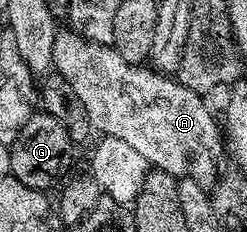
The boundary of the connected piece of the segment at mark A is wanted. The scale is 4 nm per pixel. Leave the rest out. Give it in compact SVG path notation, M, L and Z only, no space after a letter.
M63 28L54 39L52 47L52 69L57 76L68 79L72 91L80 103L84 103L84 111L88 115L91 126L99 129L102 137L124 139L134 151L144 155L147 166L153 167L159 173L167 173L179 179L187 177L203 187L213 186L219 176L218 156L224 149L224 135L220 125L214 122L210 109L205 105L203 94L188 91L173 76L157 72L153 68L141 64L129 65L128 62L114 50L113 45L100 45L88 41L85 37L76 36L73 29Z

